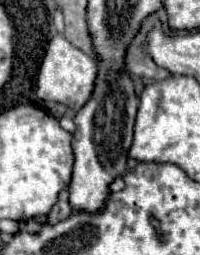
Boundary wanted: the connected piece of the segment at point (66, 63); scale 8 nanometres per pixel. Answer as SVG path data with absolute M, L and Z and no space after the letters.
M56 34L48 42L48 50L44 54L44 60L40 64L38 80L36 80L36 96L40 100L58 100L68 104L74 112L78 112L86 102L88 96L94 88L94 78L96 78L96 60L76 46L72 46L64 36Z

